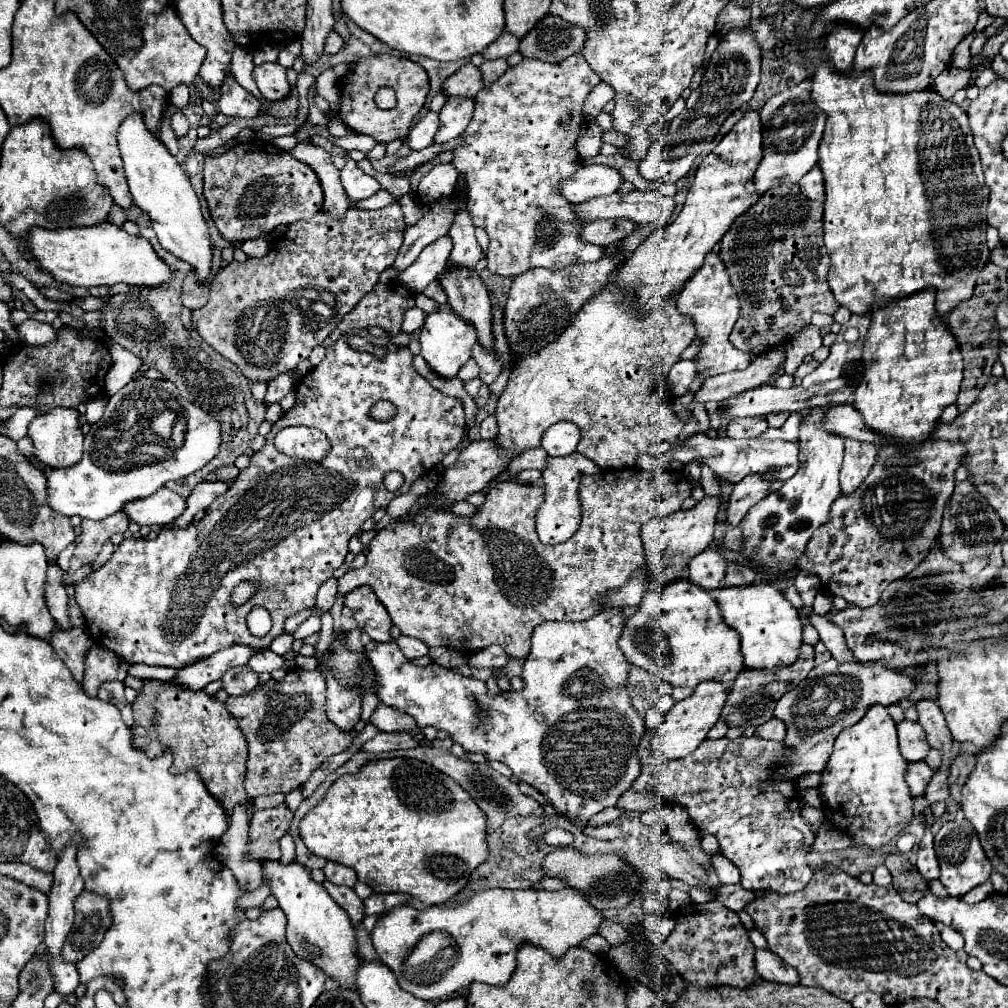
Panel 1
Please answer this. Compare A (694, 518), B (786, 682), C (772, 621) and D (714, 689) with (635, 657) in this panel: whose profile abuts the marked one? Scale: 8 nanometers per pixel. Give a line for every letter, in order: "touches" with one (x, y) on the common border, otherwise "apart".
A: touches (667, 584)
B: touches (736, 679)
C: touches (731, 627)
D: touches (713, 680)

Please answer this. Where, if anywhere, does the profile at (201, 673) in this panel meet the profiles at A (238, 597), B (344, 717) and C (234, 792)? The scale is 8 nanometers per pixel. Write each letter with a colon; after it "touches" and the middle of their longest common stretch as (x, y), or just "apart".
A: apart
B: apart
C: touches (182, 687)

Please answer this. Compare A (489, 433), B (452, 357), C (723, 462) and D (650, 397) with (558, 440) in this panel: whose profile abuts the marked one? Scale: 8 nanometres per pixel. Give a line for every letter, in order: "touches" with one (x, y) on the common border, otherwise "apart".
A: apart
B: apart
C: apart
D: touches (564, 421)

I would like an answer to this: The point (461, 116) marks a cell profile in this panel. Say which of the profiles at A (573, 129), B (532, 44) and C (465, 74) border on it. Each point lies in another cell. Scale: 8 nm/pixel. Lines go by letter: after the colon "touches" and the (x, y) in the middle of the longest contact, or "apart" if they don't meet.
A: touches (470, 119)
B: apart
C: touches (461, 97)

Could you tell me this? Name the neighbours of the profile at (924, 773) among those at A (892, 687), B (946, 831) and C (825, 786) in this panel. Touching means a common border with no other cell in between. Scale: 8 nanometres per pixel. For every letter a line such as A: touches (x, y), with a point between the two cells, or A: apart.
A: apart
B: apart
C: touches (907, 782)

